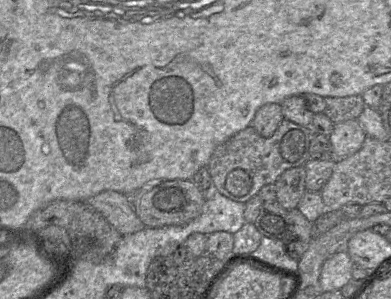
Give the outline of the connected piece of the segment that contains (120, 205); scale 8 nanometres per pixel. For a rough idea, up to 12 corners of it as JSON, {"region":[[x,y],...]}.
{"region":[[123,193],[85,202],[121,235],[146,227]]}

